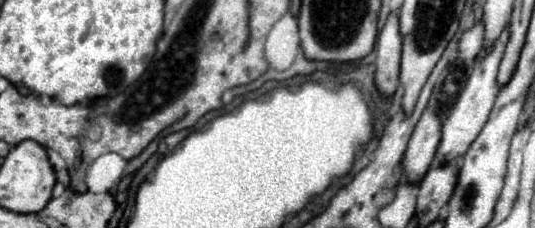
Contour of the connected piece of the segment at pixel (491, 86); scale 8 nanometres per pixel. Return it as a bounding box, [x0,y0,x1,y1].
[437,24,509,164]

